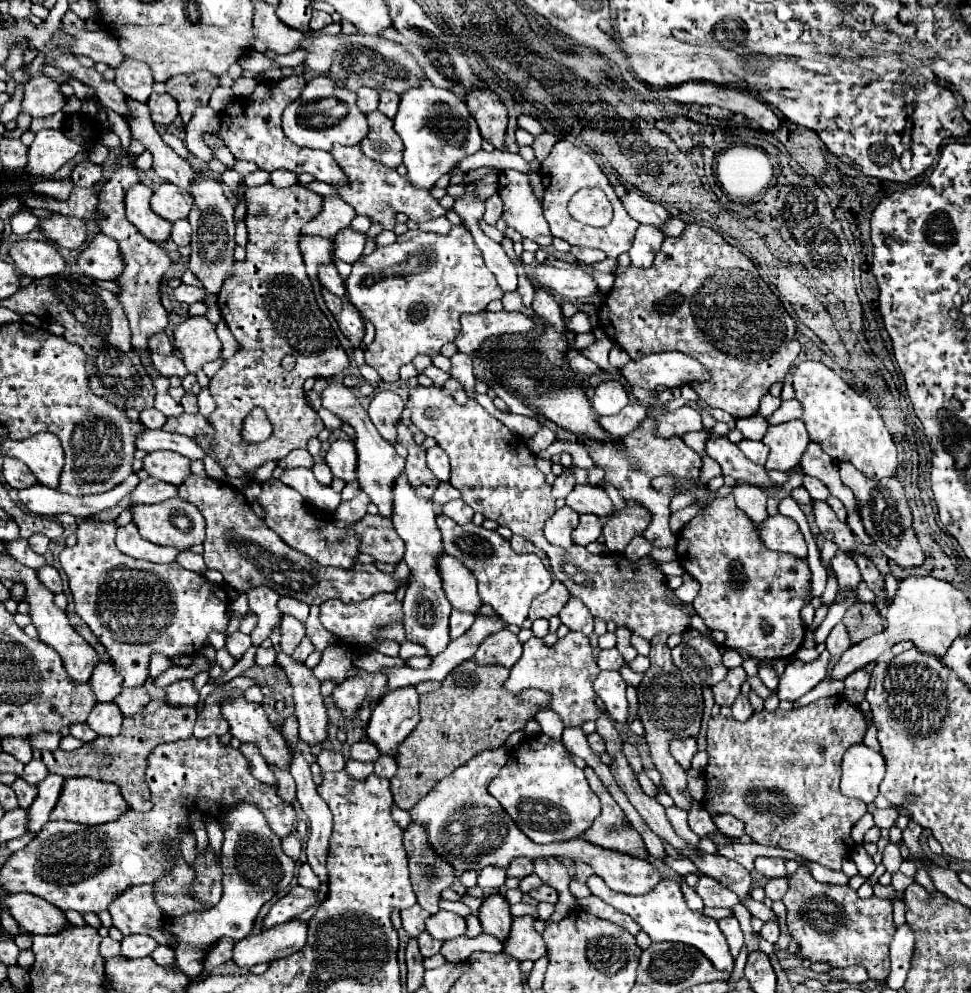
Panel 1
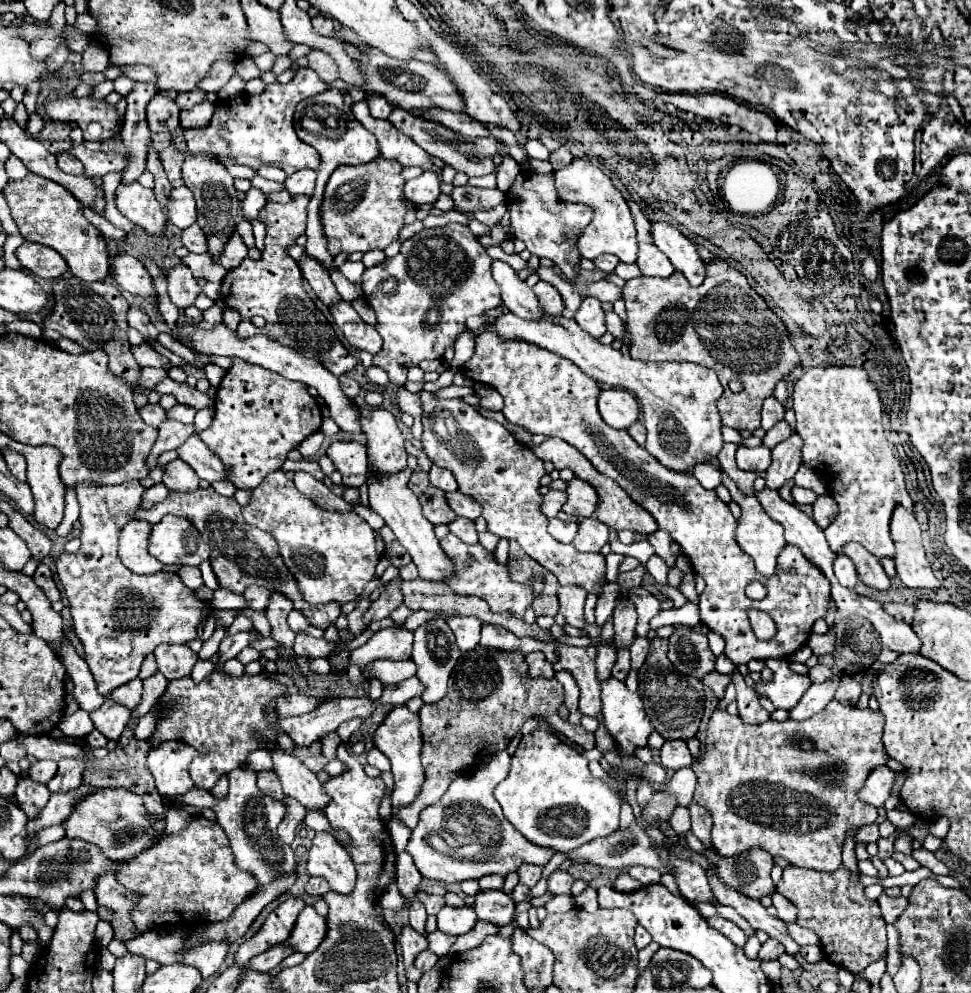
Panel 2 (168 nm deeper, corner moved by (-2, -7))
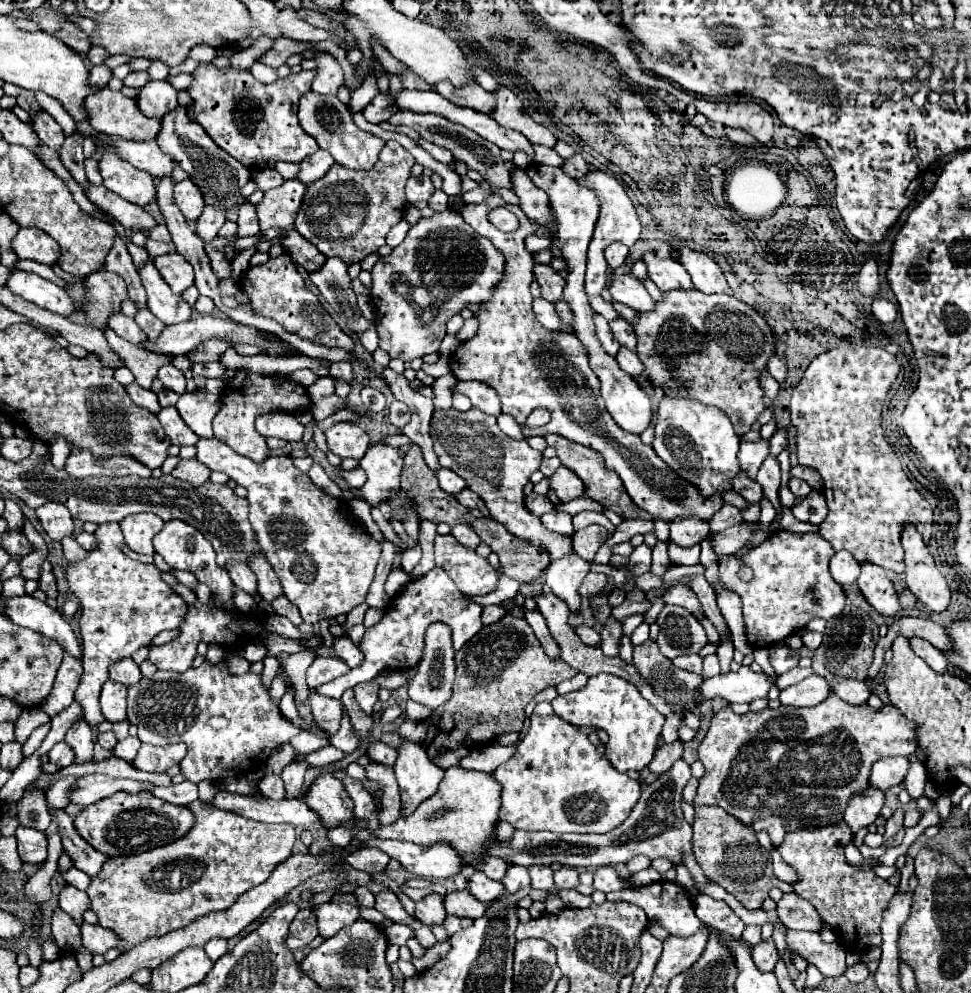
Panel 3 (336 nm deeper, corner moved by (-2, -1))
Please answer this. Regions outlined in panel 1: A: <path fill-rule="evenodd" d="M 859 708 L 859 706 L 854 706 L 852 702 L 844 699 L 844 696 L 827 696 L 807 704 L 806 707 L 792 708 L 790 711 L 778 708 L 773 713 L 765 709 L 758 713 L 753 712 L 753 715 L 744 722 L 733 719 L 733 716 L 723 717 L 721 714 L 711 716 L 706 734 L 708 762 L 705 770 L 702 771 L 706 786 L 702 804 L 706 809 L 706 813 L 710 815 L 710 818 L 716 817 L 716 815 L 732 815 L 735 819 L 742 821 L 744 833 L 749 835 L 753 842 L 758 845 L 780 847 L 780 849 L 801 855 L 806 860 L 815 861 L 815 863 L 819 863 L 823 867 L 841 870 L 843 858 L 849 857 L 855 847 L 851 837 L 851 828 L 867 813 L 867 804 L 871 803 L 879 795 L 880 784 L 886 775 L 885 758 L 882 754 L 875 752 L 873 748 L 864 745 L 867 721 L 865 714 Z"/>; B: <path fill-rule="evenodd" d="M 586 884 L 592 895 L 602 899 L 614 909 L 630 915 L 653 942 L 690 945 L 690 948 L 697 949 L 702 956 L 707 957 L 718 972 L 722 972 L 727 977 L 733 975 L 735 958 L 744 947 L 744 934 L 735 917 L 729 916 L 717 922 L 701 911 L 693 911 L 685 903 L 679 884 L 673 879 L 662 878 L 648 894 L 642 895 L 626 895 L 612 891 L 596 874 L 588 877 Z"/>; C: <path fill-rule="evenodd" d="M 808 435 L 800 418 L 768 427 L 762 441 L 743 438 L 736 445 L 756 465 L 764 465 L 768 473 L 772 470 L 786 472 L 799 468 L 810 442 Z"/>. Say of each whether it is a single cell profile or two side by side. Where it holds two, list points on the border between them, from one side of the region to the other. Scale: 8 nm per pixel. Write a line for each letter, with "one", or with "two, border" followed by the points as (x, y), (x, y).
A: two, border (863, 744), (853, 744), (844, 753), (839, 791), (849, 797), (860, 798), (866, 804)
B: two, border (718, 922), (718, 928), (725, 937), (728, 949), (734, 958)
C: two, border (761, 442), (769, 448), (764, 466)

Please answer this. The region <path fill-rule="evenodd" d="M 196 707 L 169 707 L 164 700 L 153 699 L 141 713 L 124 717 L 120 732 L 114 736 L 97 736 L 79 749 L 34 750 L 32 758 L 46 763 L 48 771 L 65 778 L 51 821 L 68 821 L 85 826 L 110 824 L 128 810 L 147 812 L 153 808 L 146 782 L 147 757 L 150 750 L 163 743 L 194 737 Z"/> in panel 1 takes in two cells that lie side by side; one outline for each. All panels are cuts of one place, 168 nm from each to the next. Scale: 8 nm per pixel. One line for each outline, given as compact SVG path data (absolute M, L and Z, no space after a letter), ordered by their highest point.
M153 699L143 707L141 713L124 717L120 732L114 736L97 736L79 749L34 750L32 758L46 763L48 771L61 777L98 779L113 782L121 789L121 794L129 802L130 810L147 812L153 808L151 792L146 782L147 757L150 750L163 743L180 741L194 737L196 707L169 707L164 700Z
M72 777L64 781L64 788L57 800L51 821L68 821L85 826L110 824L130 810L129 802L121 794L121 789L113 782L98 779Z

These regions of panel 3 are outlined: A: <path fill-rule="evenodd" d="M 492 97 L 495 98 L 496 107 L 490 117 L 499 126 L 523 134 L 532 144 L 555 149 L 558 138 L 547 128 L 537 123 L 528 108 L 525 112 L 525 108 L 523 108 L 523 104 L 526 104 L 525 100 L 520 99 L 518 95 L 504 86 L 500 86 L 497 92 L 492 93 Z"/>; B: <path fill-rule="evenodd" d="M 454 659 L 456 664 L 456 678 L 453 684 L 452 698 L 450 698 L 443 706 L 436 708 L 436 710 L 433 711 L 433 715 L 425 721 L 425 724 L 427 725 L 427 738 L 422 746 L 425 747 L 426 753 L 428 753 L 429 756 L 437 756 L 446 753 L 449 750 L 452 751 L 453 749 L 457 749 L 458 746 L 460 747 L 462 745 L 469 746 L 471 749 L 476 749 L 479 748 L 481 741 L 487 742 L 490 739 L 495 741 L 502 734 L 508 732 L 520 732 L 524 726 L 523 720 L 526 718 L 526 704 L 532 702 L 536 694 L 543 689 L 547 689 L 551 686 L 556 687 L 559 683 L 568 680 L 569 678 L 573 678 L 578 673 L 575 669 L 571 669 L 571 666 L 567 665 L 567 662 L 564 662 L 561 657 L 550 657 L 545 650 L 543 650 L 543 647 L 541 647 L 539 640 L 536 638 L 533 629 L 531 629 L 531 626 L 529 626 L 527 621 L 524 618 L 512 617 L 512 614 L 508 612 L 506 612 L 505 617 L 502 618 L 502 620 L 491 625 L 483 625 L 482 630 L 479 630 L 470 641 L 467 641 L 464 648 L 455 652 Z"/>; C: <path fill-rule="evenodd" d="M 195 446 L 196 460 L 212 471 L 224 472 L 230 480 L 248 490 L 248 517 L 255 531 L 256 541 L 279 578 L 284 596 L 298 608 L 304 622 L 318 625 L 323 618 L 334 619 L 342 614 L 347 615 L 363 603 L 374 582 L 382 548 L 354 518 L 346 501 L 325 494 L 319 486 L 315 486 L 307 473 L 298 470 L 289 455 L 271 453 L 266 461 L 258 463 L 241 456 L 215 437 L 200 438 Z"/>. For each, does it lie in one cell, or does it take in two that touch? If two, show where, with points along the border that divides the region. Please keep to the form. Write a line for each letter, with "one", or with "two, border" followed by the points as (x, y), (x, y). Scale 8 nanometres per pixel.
A: one
B: one
C: one

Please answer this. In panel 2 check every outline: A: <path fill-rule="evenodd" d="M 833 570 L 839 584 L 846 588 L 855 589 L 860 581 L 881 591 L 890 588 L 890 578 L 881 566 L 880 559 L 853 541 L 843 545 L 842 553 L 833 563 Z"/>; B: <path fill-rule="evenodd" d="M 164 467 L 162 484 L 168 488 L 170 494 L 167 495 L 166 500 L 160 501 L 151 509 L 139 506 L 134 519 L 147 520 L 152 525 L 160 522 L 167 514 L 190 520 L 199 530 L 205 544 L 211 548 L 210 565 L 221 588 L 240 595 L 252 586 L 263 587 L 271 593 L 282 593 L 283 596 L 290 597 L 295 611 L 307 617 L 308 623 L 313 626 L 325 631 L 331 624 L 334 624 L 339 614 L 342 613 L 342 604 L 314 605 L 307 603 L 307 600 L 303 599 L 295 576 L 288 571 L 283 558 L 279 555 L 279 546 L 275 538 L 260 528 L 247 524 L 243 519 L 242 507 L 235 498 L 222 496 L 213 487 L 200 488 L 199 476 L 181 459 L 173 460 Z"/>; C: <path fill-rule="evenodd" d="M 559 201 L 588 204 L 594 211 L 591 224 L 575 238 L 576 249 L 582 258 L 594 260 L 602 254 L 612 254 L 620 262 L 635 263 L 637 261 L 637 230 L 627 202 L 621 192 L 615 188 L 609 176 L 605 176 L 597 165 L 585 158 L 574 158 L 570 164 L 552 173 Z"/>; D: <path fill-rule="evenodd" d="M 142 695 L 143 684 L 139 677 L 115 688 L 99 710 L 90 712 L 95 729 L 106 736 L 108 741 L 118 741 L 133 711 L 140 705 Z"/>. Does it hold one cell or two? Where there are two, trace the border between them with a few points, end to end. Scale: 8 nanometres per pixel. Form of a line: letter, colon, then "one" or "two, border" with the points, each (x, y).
A: two, border (841, 553), (844, 553), (852, 561), (860, 580)
B: two, border (199, 488), (184, 492), (170, 491)
C: one
D: two, border (108, 697), (117, 703), (121, 703), (132, 712)

